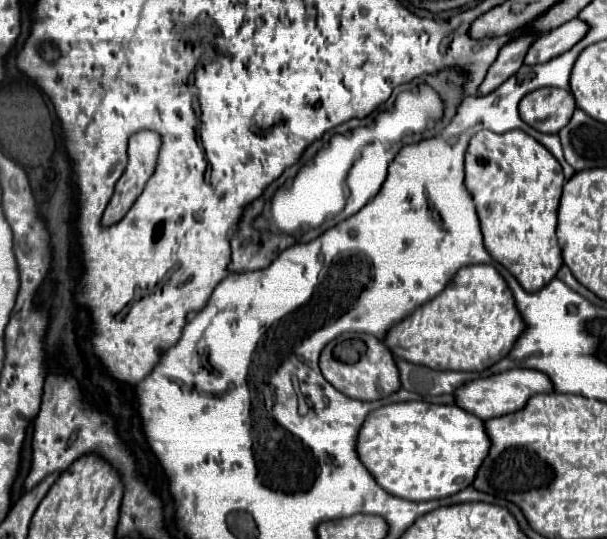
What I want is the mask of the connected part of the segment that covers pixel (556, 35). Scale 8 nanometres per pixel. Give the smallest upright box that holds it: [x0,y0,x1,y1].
[525,19,587,65]

